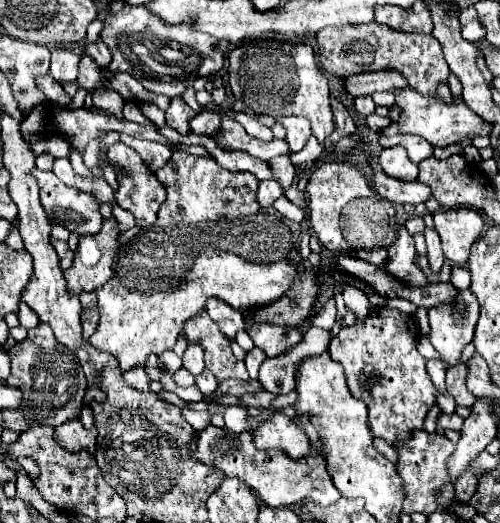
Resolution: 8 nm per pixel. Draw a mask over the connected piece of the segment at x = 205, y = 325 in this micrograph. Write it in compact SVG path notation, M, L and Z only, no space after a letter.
M199 312L193 320L183 324L183 334L189 344L199 344L205 350L205 368L213 372L217 382L227 378L239 378L249 382L249 374L243 360L237 360L231 352L231 340L217 328L217 324L205 312Z

